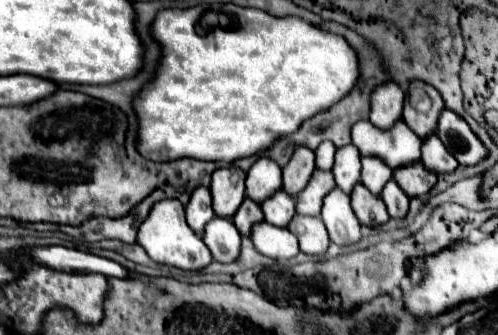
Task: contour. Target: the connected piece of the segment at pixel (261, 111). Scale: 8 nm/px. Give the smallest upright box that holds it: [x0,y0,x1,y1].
[134,4,360,164]

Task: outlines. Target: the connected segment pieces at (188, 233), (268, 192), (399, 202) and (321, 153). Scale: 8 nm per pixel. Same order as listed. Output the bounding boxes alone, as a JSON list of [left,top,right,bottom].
[[138,200,212,270],[246,158,282,204],[382,180,408,220],[316,142,334,170]]

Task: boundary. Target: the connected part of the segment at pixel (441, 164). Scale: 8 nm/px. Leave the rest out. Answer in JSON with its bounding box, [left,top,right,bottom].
[422,134,458,174]

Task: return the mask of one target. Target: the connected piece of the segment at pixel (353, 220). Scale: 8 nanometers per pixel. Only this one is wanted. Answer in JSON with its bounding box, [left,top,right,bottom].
[322,188,362,246]

